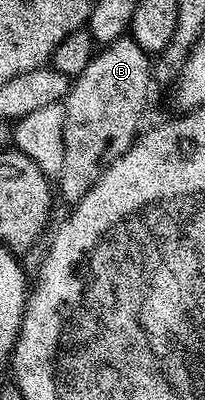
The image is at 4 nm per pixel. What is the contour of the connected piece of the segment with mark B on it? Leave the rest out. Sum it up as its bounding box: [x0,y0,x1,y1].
[58,35,154,207]

